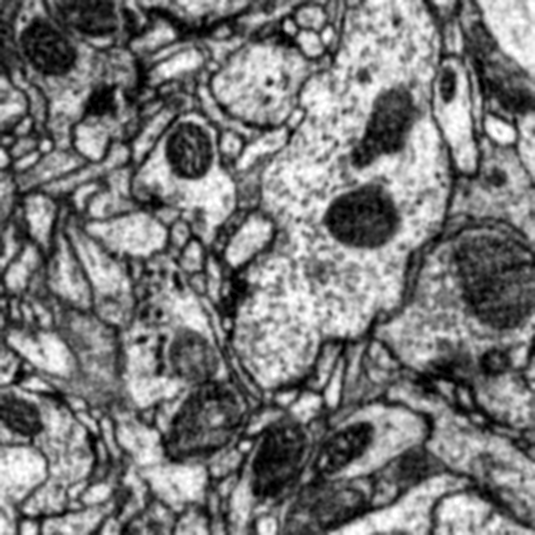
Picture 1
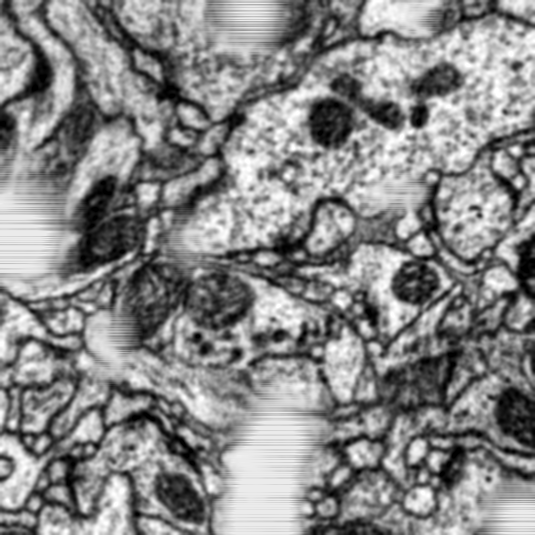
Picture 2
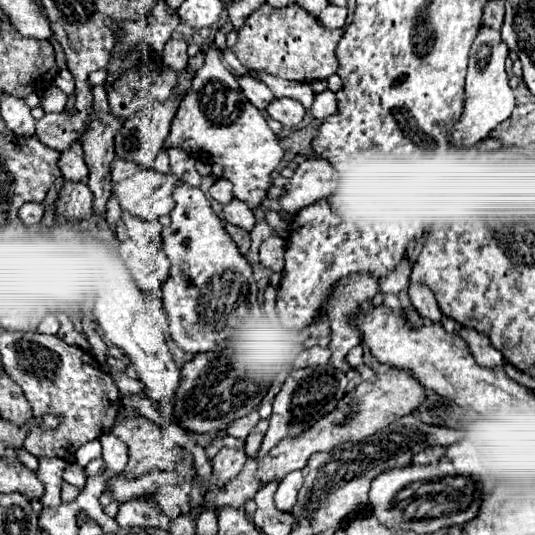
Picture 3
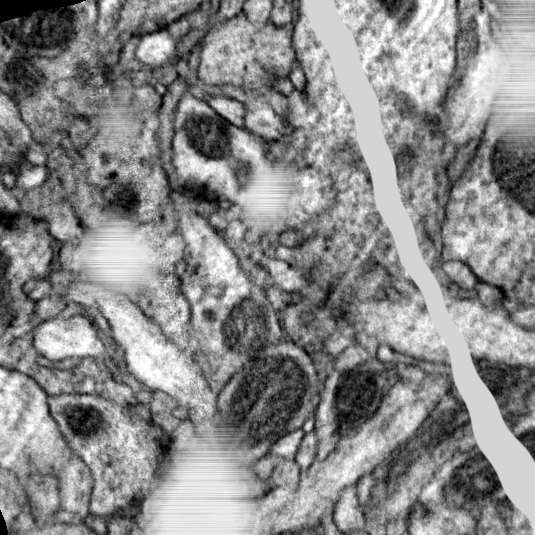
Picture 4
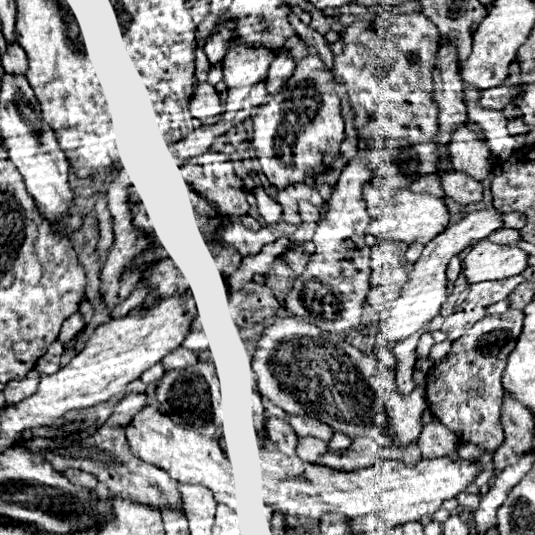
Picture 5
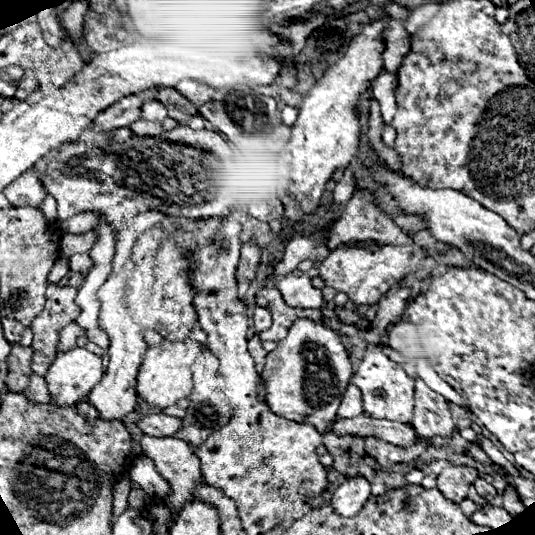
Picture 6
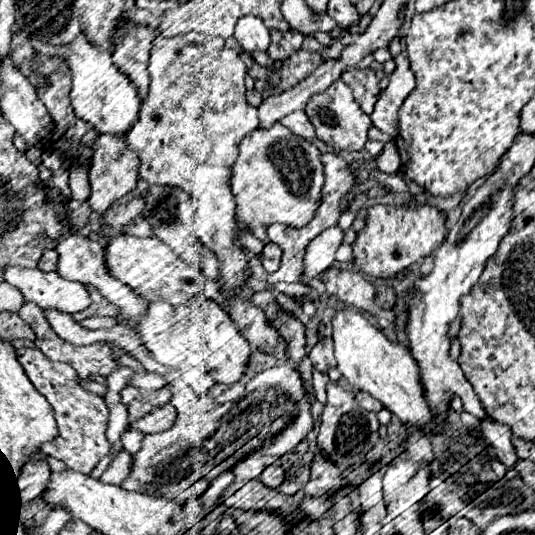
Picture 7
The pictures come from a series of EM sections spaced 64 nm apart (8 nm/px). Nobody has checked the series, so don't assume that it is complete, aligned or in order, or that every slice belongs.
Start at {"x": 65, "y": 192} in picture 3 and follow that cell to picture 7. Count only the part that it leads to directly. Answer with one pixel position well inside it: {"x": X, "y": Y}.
{"x": 124, "y": 214}

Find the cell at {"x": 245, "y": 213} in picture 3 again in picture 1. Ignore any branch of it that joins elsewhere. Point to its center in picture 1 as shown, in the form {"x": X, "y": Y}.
{"x": 193, "y": 258}

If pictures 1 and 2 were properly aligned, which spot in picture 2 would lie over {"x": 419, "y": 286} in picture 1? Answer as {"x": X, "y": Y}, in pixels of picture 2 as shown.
{"x": 260, "y": 76}

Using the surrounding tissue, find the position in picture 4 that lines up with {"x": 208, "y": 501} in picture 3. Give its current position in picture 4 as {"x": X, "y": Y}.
{"x": 270, "y": 525}

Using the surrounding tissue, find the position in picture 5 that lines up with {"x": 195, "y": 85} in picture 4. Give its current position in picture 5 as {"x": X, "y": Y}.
{"x": 298, "y": 42}

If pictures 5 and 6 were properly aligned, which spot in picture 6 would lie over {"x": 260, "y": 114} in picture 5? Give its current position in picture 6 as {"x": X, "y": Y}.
{"x": 347, "y": 360}

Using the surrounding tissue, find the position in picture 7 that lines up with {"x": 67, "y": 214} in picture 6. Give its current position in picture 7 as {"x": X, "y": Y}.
{"x": 147, "y": 435}

